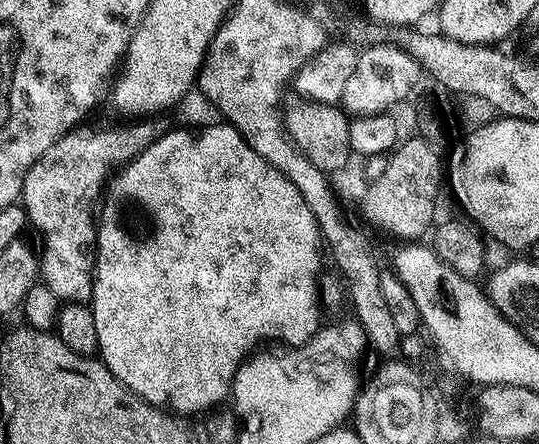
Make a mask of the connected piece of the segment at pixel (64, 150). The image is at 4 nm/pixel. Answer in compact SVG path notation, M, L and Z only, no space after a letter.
M134 118L129 122L118 122L111 128L86 128L79 126L65 132L41 158L34 163L22 180L20 203L26 212L29 227L42 235L40 248L40 280L56 294L62 302L86 302L94 295L94 261L98 250L96 227L96 201L115 166L133 160L152 142L156 142L168 130L158 118Z

